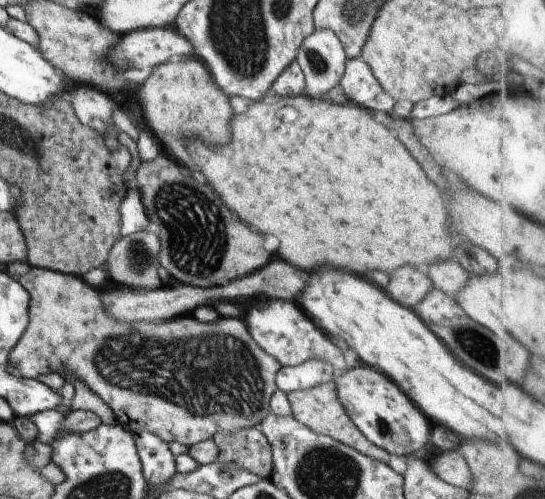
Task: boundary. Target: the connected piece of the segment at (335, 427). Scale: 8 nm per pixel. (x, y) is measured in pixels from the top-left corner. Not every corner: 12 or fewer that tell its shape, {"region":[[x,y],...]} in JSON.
{"region":[[334,381],[286,394],[291,416],[376,461],[372,445],[348,419]]}

